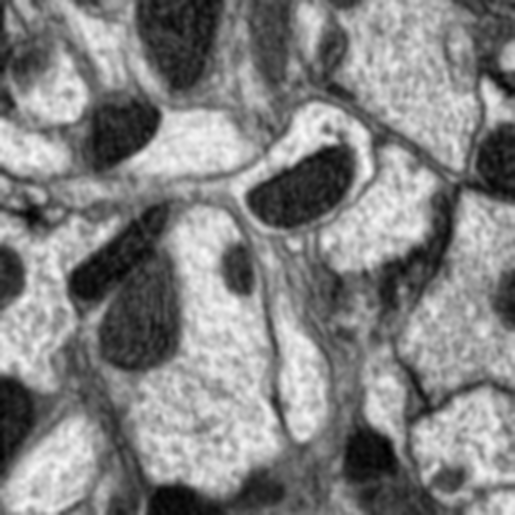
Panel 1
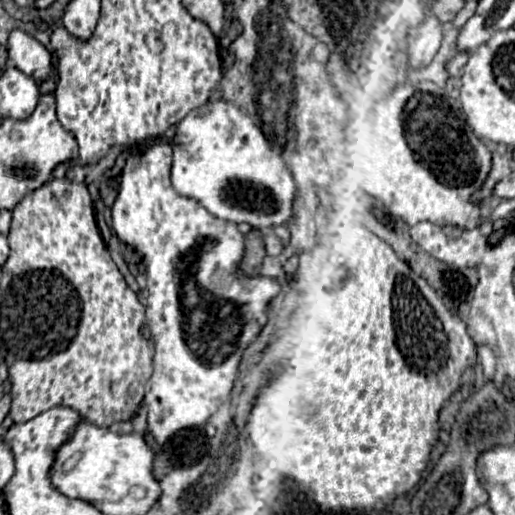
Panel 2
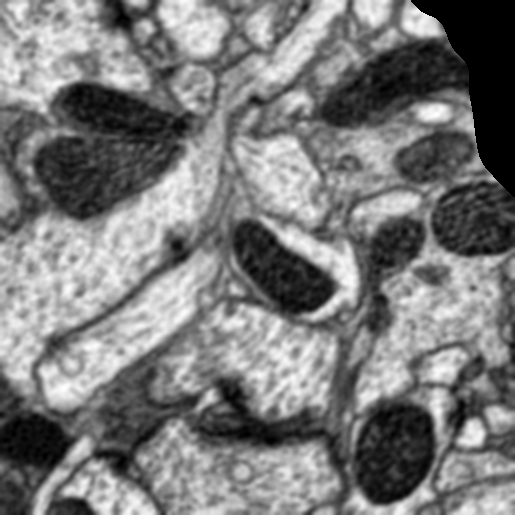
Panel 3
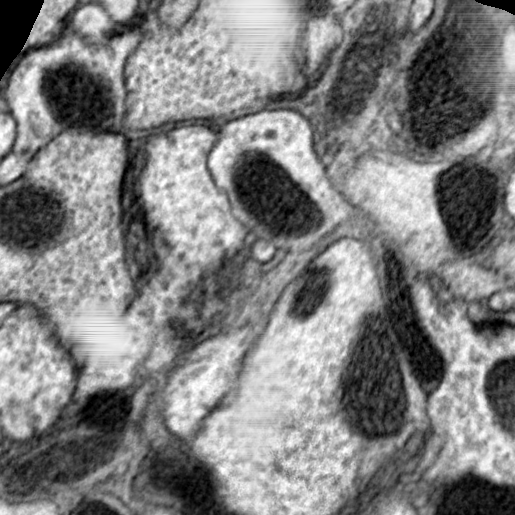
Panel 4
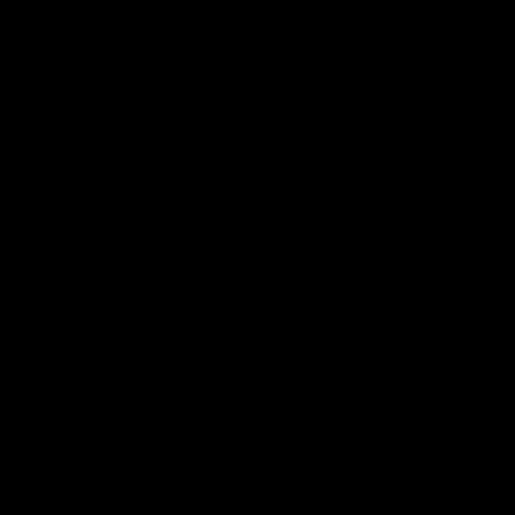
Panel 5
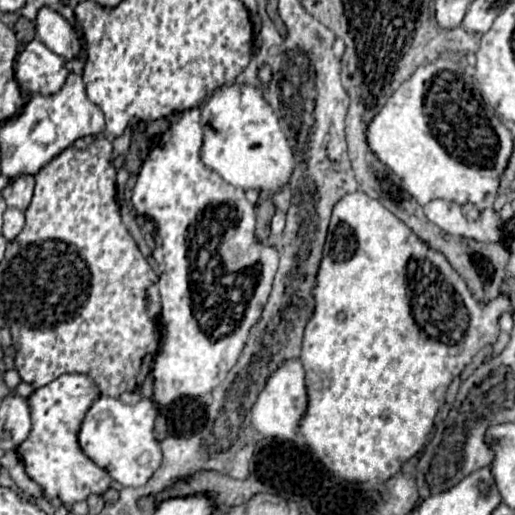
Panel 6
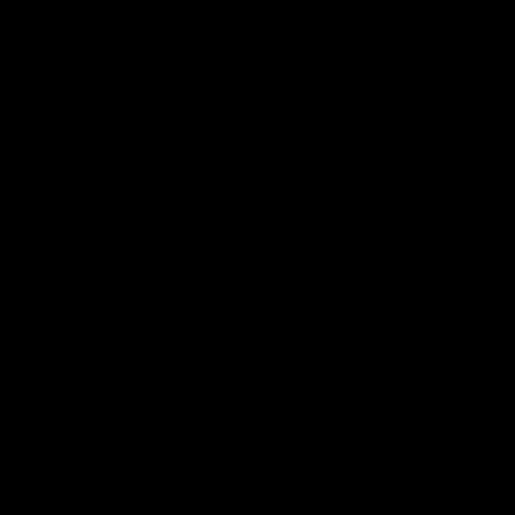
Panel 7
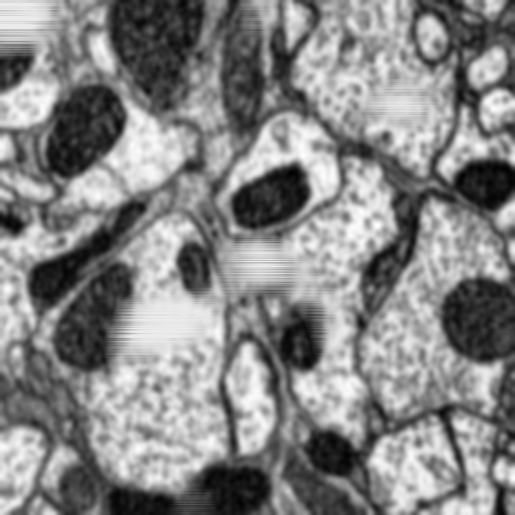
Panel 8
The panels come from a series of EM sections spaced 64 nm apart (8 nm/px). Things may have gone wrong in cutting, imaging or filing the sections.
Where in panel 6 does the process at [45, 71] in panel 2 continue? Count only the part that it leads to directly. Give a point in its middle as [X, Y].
[55, 32]

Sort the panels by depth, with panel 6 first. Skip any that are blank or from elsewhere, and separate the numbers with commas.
6, 2, 8, 4, 1, 3

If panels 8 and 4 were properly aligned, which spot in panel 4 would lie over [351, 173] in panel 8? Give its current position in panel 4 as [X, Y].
[204, 146]

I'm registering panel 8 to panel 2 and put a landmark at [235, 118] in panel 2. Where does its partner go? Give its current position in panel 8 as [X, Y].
[277, 126]

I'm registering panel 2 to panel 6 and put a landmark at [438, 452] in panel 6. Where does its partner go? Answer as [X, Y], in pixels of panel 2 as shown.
[439, 485]

